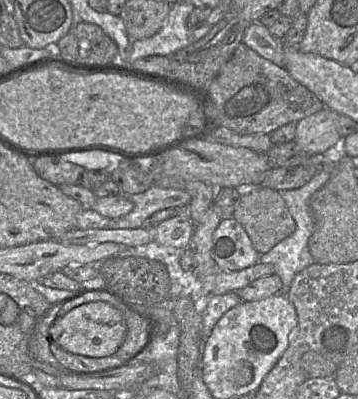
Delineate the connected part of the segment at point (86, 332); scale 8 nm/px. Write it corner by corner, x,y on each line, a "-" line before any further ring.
105,301
79,305
58,317
49,330
49,338
63,350
77,355
102,358
113,355
126,336
126,322
120,310

